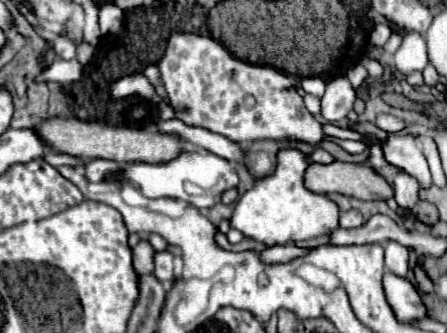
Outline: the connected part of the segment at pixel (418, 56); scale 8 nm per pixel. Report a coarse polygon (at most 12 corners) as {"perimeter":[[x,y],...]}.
{"perimeter":[[404,33],[394,65],[404,75],[428,65],[420,33]]}

